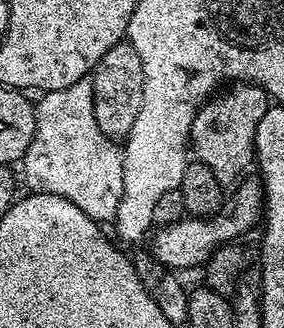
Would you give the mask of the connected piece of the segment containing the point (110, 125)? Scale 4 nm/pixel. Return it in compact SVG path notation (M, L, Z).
M127 42L106 50L90 79L94 112L102 134L113 142L123 141L132 132L134 118L138 118L138 110L144 105L144 67L142 58L138 58L138 50Z

